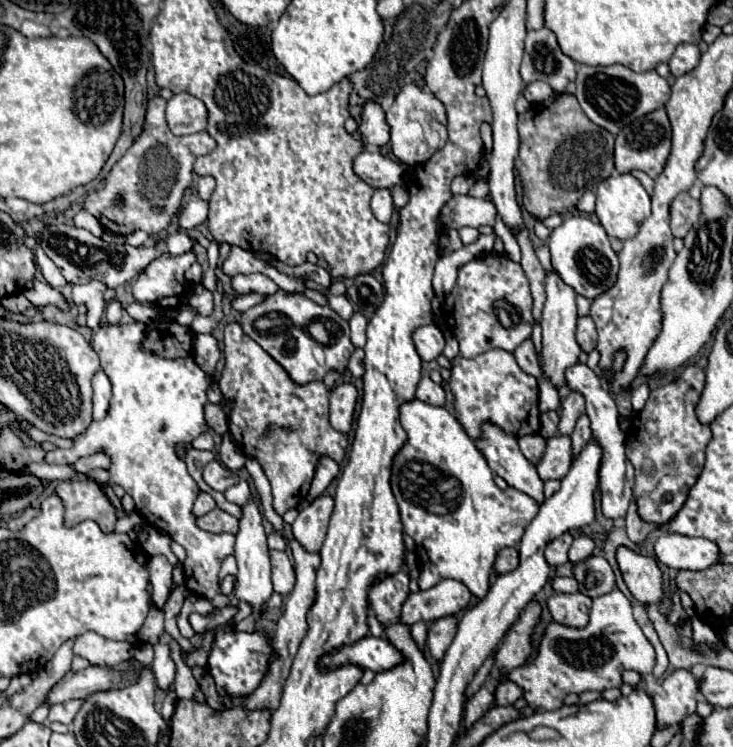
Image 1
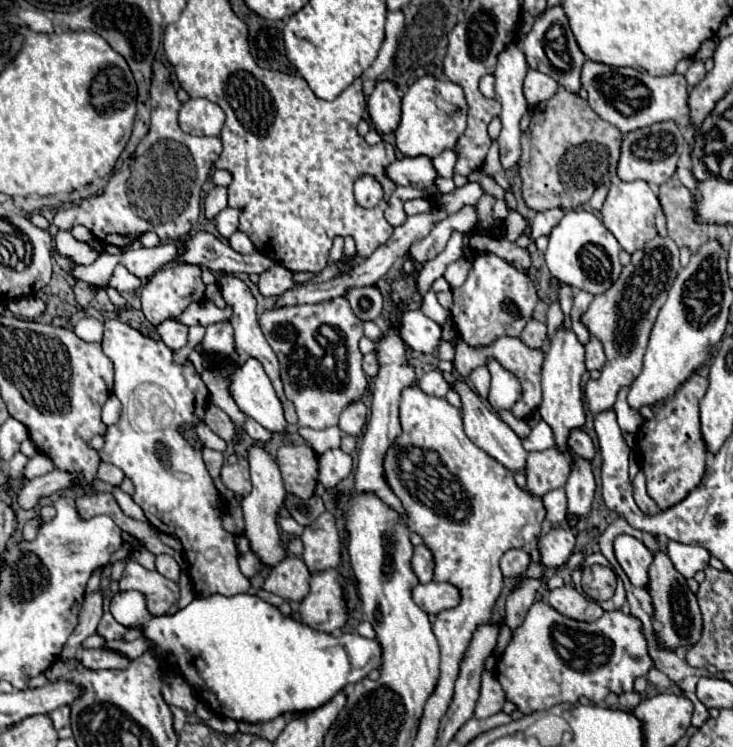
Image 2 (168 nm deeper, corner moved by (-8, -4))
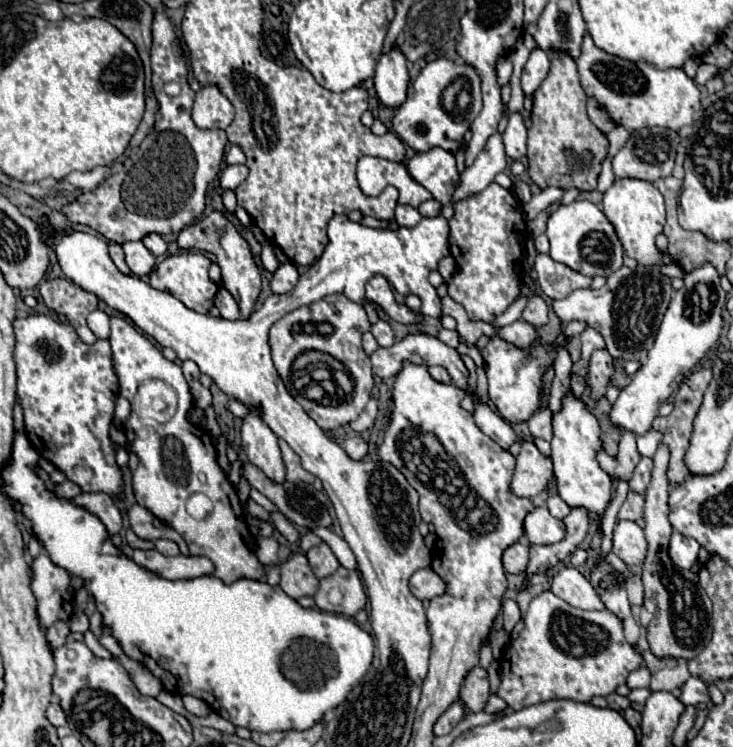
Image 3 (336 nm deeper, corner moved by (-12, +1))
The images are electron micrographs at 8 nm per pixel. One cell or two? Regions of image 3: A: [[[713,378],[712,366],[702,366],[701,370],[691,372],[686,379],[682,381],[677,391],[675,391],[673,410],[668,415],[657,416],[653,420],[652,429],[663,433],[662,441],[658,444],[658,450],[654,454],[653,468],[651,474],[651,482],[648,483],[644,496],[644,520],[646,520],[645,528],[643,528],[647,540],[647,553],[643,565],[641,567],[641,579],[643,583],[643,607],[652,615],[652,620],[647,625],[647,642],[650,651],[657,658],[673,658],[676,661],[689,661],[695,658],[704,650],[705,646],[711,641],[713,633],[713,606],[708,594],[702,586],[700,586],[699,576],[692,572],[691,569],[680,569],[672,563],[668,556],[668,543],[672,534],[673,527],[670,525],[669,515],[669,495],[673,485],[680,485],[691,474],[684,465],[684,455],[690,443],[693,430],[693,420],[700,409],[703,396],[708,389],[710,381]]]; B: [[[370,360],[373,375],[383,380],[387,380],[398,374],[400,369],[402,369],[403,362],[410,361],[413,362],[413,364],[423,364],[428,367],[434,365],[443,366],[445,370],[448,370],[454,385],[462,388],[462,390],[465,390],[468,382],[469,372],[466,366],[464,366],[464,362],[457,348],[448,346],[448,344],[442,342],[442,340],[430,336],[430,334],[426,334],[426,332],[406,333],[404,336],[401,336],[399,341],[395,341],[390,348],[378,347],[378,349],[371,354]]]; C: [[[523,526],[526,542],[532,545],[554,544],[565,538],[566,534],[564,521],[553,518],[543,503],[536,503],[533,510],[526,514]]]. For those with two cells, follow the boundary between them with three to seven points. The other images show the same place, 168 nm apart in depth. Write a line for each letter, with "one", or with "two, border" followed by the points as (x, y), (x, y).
A: two, border (662, 441), (668, 447), (670, 454), (666, 477), (672, 485)
B: one
C: one

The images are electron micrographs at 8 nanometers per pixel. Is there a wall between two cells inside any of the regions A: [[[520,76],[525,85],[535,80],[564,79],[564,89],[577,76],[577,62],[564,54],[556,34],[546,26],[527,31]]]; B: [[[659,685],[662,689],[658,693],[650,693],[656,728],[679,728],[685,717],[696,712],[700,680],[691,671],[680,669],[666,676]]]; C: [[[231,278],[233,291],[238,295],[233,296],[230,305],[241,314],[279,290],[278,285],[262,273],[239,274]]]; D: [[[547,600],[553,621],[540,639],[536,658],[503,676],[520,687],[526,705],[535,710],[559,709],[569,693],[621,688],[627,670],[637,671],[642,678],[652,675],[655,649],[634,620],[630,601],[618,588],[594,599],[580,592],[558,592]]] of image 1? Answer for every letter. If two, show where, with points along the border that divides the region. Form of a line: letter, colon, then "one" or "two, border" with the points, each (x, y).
A: one
B: one
C: two, border (238, 294), (257, 292), (266, 296)
D: two, border (593, 599), (587, 623), (583, 626), (569, 626), (553, 620)

